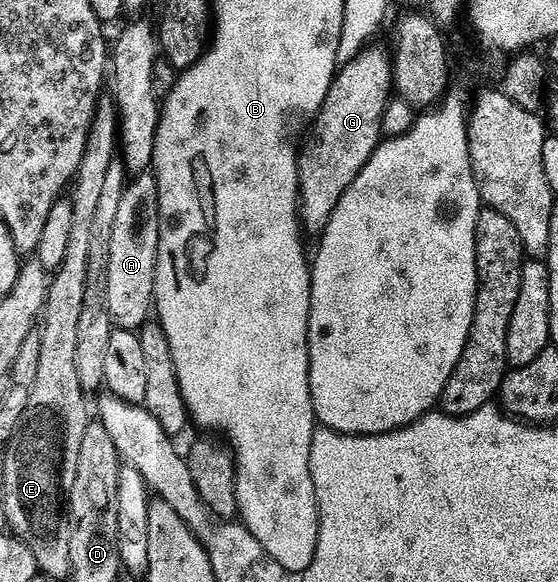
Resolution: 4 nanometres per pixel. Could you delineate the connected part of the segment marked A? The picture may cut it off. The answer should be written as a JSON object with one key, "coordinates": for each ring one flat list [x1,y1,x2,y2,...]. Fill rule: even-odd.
{"coordinates":[[150,171,137,174,120,199,120,211,116,211,116,227,112,227,108,251,106,306,111,322,117,328,138,331,151,320,150,308,156,305,154,280,159,261,161,218,157,176]]}

